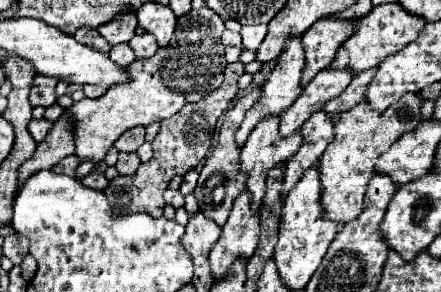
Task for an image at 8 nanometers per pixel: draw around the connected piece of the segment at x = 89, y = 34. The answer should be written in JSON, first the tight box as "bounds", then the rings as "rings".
{"bounds":[74,28,112,54],"rings":[[[80,28],[80,30],[76,30],[74,38],[76,38],[78,42],[90,46],[90,48],[96,48],[96,50],[104,52],[104,54],[108,54],[110,48],[112,48],[112,46],[100,36],[100,32],[98,32],[96,28]]]}

